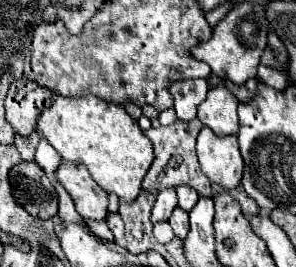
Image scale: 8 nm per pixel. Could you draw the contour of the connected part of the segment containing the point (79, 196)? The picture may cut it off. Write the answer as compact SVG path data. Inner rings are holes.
M62 161L54 173L54 179L74 199L76 211L84 219L104 221L108 215L108 193L92 179L92 175L82 165L72 165Z

